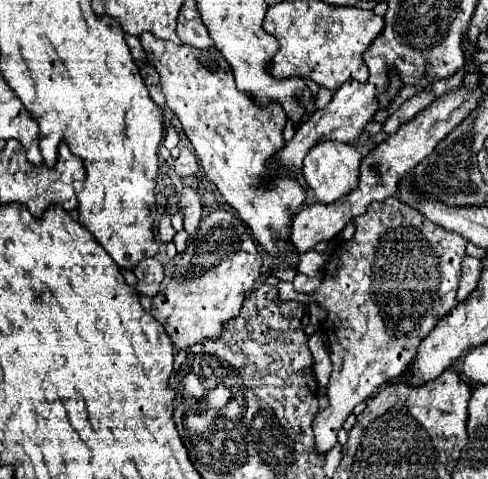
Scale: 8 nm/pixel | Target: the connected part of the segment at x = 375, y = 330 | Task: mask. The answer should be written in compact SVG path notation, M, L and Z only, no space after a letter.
M389 197L383 203L373 203L365 217L361 215L353 219L353 223L353 239L337 245L327 263L325 279L315 293L299 293L293 289L293 283L279 283L281 299L301 303L315 301L329 311L323 331L331 349L333 373L327 385L329 409L319 411L313 423L315 445L319 453L327 453L337 443L337 431L357 403L365 401L371 393L377 393L383 383L395 381L409 367L425 335L429 335L437 321L455 307L461 261L466 256L468 243L466 239L461 239L461 235L441 231L441 227L427 223L421 213L413 211L413 207L401 203L397 197Z

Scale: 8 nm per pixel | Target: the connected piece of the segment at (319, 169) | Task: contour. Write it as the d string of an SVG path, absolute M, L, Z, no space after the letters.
M323 141L313 147L303 159L303 177L315 193L315 199L321 203L333 203L345 195L349 195L359 185L359 167L363 155L347 143L337 141Z

